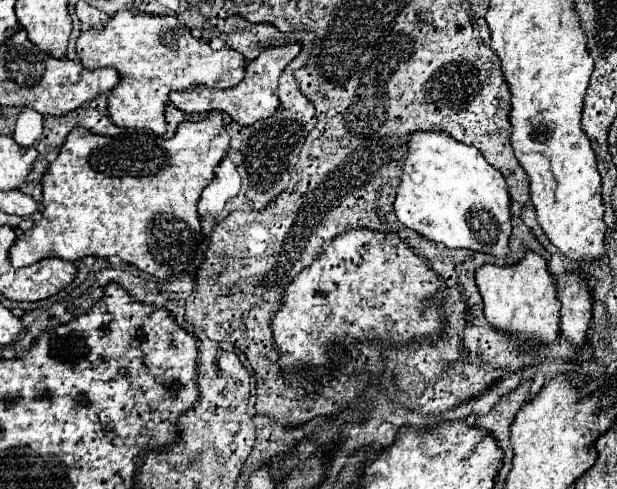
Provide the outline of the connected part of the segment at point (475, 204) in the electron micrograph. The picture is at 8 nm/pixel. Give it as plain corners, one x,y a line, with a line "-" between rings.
441,130
409,134
405,148
407,154
401,164
403,168
401,184
395,190
397,196
393,202
397,220
403,226
447,248
469,248
493,256
505,256
511,236
511,210
509,210
511,198
507,192
505,178
491,164
487,164
481,152
475,146
457,142
447,132

